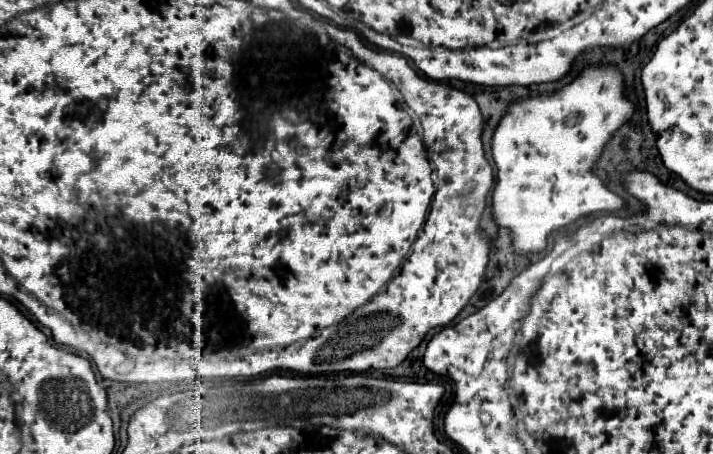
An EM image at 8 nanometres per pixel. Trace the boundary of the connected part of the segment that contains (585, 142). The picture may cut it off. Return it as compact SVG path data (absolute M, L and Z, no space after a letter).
M586 67L578 79L564 85L560 91L536 99L522 99L508 107L492 139L492 157L498 169L498 183L492 193L492 217L498 225L514 231L514 247L518 253L538 253L546 247L548 233L558 231L584 215L616 211L624 205L624 201L590 171L590 167L596 163L612 133L630 119L632 111L632 103L624 97L624 79L614 67Z

